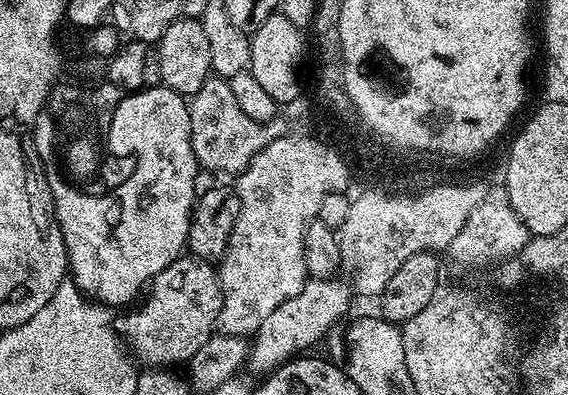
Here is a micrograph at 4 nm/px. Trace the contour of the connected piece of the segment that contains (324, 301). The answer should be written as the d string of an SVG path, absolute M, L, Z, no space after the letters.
M324 277L306 280L299 295L287 299L287 303L279 303L279 307L275 307L275 311L263 319L263 327L252 334L248 368L265 375L286 361L292 361L294 357L312 350L309 348L349 309L350 286L337 280Z

